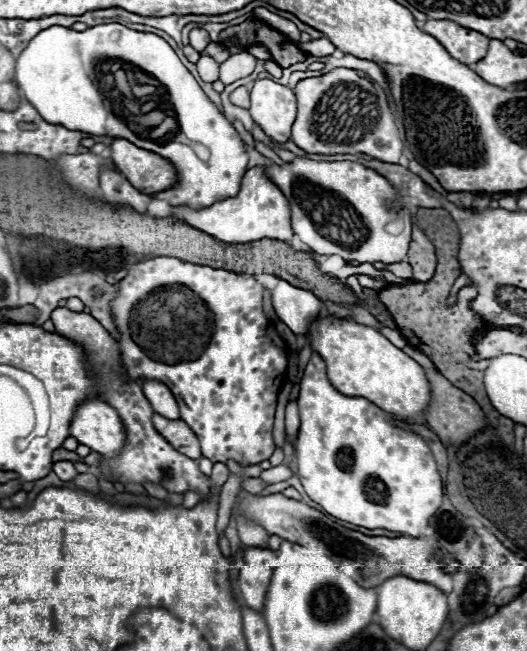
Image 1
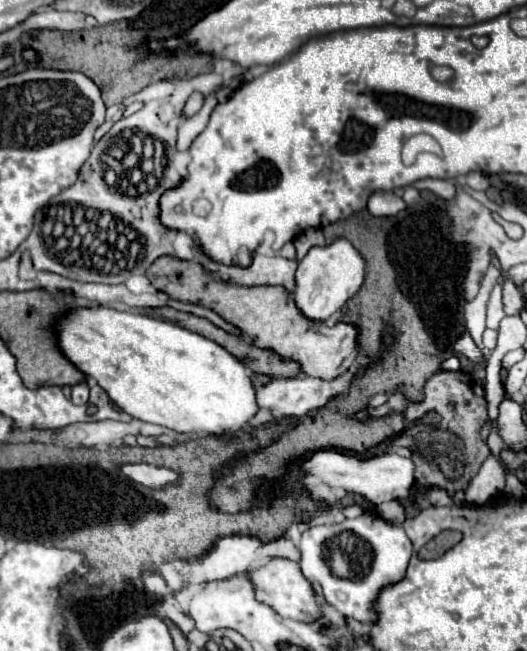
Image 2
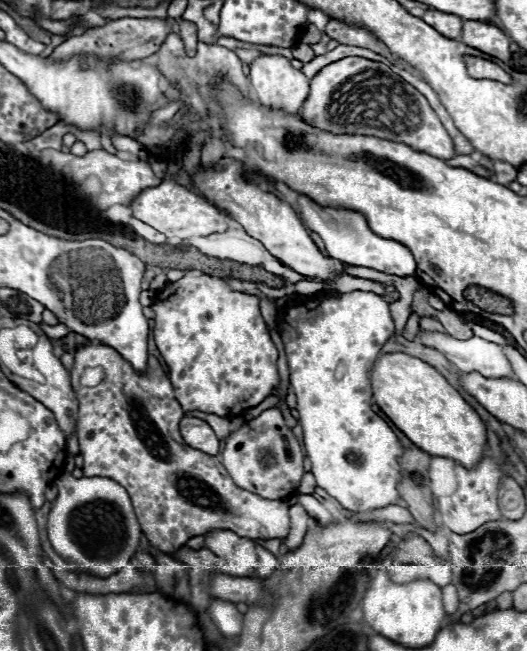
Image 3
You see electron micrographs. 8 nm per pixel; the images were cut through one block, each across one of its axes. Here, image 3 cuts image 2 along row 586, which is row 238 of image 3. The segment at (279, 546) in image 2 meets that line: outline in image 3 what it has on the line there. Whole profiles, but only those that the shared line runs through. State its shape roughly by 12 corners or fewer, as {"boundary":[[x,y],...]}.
{"boundary":[[172,180],[130,202],[136,220],[170,238],[210,236],[224,216]]}

